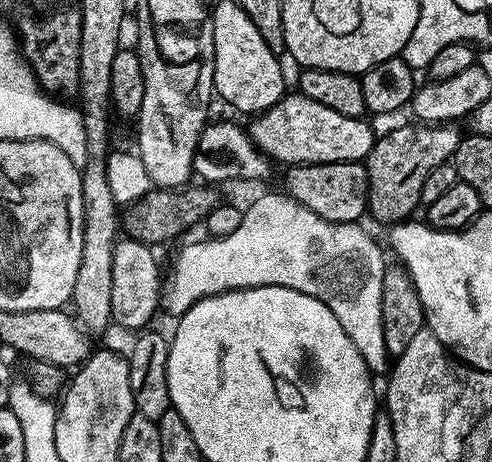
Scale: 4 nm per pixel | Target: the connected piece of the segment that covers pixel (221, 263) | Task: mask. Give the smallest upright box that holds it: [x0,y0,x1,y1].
[162,190,390,373]

